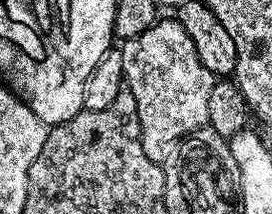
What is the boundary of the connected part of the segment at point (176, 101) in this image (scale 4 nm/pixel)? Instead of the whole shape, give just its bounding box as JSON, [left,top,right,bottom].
[121,18,217,161]

